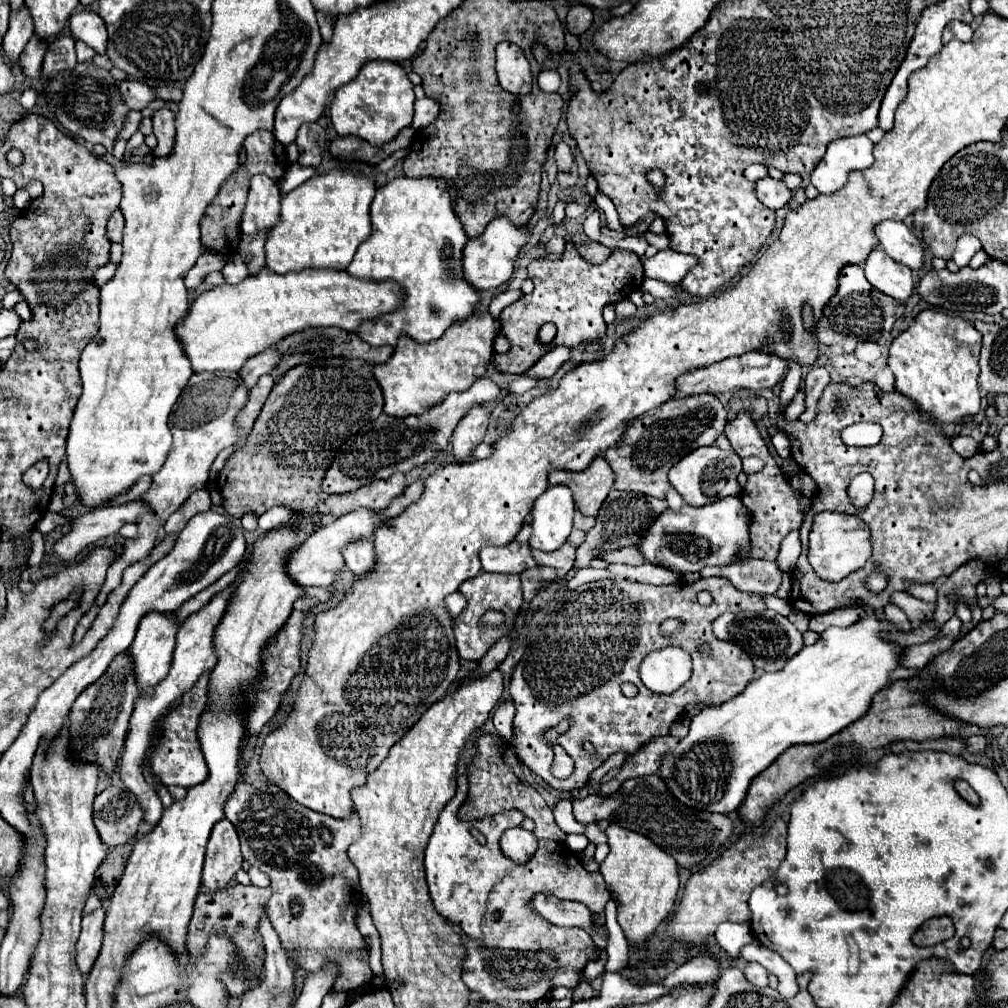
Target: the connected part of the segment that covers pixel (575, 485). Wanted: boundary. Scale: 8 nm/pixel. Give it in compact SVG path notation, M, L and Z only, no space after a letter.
M594 457L592 463L582 471L564 471L554 469L548 475L550 483L562 483L570 487L574 493L574 501L578 509L584 515L596 517L602 501L610 493L614 485L614 473L610 471L610 465L604 461L604 457Z

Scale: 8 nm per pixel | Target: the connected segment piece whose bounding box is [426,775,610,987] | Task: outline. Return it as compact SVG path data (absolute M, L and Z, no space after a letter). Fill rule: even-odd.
M460 775L458 777L458 791L454 795L454 799L450 799L450 803L442 809L440 817L438 817L438 823L434 827L434 833L428 841L428 847L426 847L426 879L428 879L428 887L430 887L430 895L432 895L432 901L434 901L434 907L440 915L444 915L450 923L458 923L464 933L472 939L482 939L486 947L500 947L500 949L526 949L526 951L538 951L538 949L552 949L556 953L556 959L558 959L558 967L562 973L558 973L554 979L552 979L552 987L560 987L560 985L566 985L566 987L576 987L578 985L578 977L576 977L576 971L580 971L590 959L592 959L592 947L594 947L594 941L592 937L580 929L580 927L558 927L558 925L552 925L548 921L544 921L540 915L536 915L528 901L532 899L534 893L542 891L546 895L564 895L564 899L570 899L570 901L580 901L584 903L590 911L594 913L600 913L604 911L604 905L606 901L610 899L610 891L606 889L606 883L602 879L602 875L596 871L596 873L588 873L584 867L582 867L582 861L578 861L576 853L570 851L566 845L560 845L556 849L546 849L548 853L542 853L542 855L534 855L530 861L526 863L516 863L512 859L508 859L502 849L500 849L500 837L502 833L508 829L508 827L514 827L518 817L524 817L522 811L514 809L514 811L504 811L492 819L496 819L496 823L466 823L466 821L460 821L458 819L458 807L466 801L466 793L468 793L468 779L466 775ZM472 827L478 827L488 839L484 845L480 845L470 829Z

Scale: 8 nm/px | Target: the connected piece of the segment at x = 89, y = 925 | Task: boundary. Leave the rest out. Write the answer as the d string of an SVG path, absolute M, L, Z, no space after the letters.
M104 903L100 909L86 913L82 917L82 933L76 945L76 963L78 969L86 975L90 973L100 947L102 947L102 923L104 923Z

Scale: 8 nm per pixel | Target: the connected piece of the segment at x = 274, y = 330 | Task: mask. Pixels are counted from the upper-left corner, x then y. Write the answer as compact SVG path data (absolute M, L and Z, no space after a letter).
M262 267L238 285L220 285L204 291L174 327L194 373L238 373L244 363L280 343L284 337L310 327L338 327L356 331L364 321L392 313L404 305L396 281L368 281L338 269L302 269L284 275Z

